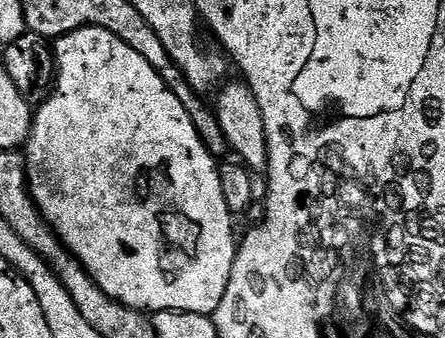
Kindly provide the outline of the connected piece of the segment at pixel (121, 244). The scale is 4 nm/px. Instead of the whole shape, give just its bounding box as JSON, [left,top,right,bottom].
[24,29,239,315]

